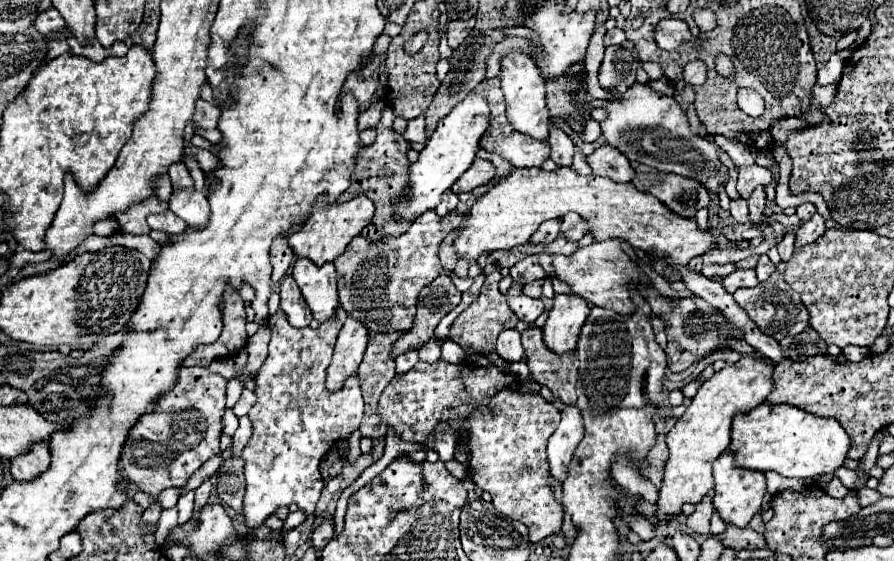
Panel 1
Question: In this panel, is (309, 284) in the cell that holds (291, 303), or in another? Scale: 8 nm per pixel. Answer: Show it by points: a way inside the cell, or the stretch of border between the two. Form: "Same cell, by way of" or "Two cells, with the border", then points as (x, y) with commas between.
Two cells, with the border (290, 273), (296, 280), (308, 307), (310, 307), (313, 319)

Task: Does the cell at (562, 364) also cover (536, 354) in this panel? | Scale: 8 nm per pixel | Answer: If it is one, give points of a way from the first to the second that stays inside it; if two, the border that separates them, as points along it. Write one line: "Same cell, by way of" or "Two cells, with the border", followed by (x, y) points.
Same cell, by way of (549, 357)

